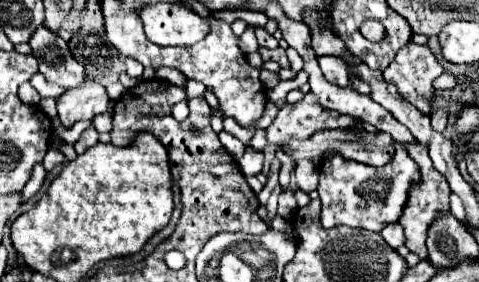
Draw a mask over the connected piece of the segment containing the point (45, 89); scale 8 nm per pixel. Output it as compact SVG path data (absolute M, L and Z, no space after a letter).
M39 72L30 79L29 83L37 89L37 93L41 97L59 97L59 95L63 95L63 87L61 85L49 83Z

